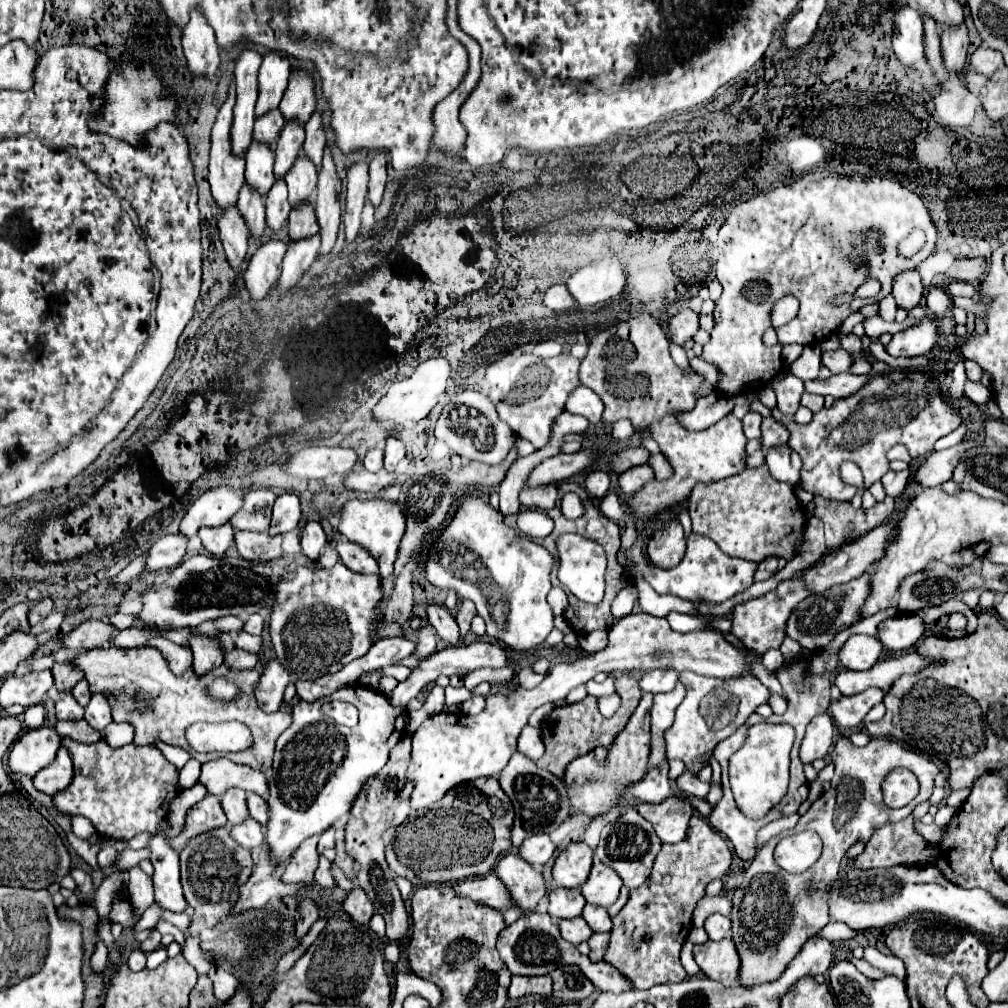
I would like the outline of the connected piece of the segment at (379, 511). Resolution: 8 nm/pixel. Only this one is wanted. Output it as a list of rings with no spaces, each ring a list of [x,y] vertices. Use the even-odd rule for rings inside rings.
[[[352,498],[340,508],[338,520],[340,520],[338,532],[344,538],[364,546],[380,564],[380,576],[388,578],[392,574],[392,564],[398,554],[398,544],[400,544],[400,538],[406,528],[406,518],[404,518],[402,506],[396,500],[384,500],[384,498],[372,498],[372,500]]]

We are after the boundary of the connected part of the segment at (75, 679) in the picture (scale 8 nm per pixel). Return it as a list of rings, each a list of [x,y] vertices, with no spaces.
[[[68,658],[64,662],[54,662],[52,674],[54,674],[54,682],[56,682],[58,690],[72,690],[84,678],[82,670],[78,670],[72,664],[72,658]]]

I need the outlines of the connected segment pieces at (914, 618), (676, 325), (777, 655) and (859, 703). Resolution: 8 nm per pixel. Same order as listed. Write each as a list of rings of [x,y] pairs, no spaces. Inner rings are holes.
[[[918,614],[894,616],[878,624],[878,640],[888,650],[910,650],[924,634],[924,620]]]
[[[682,310],[680,314],[676,314],[674,318],[668,320],[668,334],[670,340],[676,344],[684,344],[686,340],[690,340],[698,330],[698,314],[692,310]]]
[[[772,649],[766,652],[762,656],[762,661],[769,671],[778,670],[784,664],[784,658],[779,649]]]
[[[866,690],[854,696],[842,696],[840,702],[832,702],[828,708],[828,714],[836,718],[836,724],[840,728],[856,728],[862,724],[864,716],[870,712],[870,708],[878,702],[882,702],[884,692],[882,690]]]

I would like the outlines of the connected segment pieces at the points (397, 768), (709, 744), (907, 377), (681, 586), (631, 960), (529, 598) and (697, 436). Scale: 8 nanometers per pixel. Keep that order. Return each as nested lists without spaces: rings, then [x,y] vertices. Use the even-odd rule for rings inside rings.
[[[404,736],[390,752],[390,760],[386,766],[370,780],[366,780],[364,788],[360,790],[358,798],[354,800],[350,808],[350,818],[346,824],[346,852],[354,862],[358,862],[356,872],[356,884],[368,894],[368,898],[374,902],[376,912],[380,912],[386,920],[386,936],[392,942],[400,942],[408,934],[408,914],[406,906],[400,898],[398,886],[392,878],[392,872],[384,860],[384,830],[392,824],[392,806],[398,800],[398,794],[402,792],[406,784],[406,768],[410,762],[410,736]]]
[[[680,672],[680,682],[686,686],[686,698],[676,708],[676,720],[666,730],[668,758],[680,758],[688,770],[698,772],[704,764],[696,762],[704,752],[714,750],[716,744],[736,732],[746,718],[768,700],[768,688],[758,678],[704,678],[692,672]]]
[[[892,370],[888,374],[882,374],[882,386],[878,384],[870,384],[868,382],[854,394],[846,396],[846,398],[838,398],[834,400],[832,408],[822,408],[822,412],[818,412],[810,424],[796,424],[796,422],[784,422],[790,430],[790,440],[788,444],[802,456],[802,488],[812,492],[812,494],[822,494],[824,498],[830,500],[850,500],[858,488],[854,486],[846,486],[840,482],[838,476],[838,466],[842,464],[842,460],[854,460],[862,474],[864,474],[864,488],[870,488],[876,480],[880,480],[886,472],[888,472],[888,460],[886,460],[886,452],[896,446],[896,444],[904,444],[910,452],[912,458],[922,458],[924,454],[930,454],[934,450],[934,442],[946,434],[950,434],[952,430],[956,430],[962,422],[962,416],[956,408],[952,408],[952,404],[946,400],[946,394],[940,386],[940,382],[934,378],[934,390],[928,390],[926,386],[930,384],[930,380],[926,382],[916,382],[912,370]]]
[[[700,534],[700,542],[688,542],[688,558],[682,558],[682,562],[676,568],[664,570],[654,566],[646,554],[644,554],[644,544],[646,540],[642,536],[636,538],[636,542],[624,550],[618,550],[618,562],[622,566],[628,566],[628,562],[632,562],[636,566],[636,572],[640,572],[644,576],[644,580],[658,592],[658,594],[672,594],[678,596],[682,600],[690,600],[690,602],[710,602],[710,604],[720,604],[728,598],[732,598],[734,594],[746,590],[752,582],[754,582],[754,572],[756,572],[756,562],[744,562],[732,556],[726,556],[714,540],[710,540],[708,536]]]
[[[694,816],[682,842],[662,846],[648,882],[632,890],[628,906],[624,906],[624,910],[620,910],[620,914],[614,918],[612,932],[592,934],[588,940],[590,960],[600,962],[604,957],[606,962],[630,978],[636,988],[652,988],[656,984],[684,980],[686,972],[680,964],[680,948],[692,928],[692,912],[696,904],[706,896],[708,882],[722,878],[728,868],[730,850],[724,838],[712,830],[706,820]]]
[[[464,496],[460,500],[460,506],[458,506],[454,518],[442,528],[442,532],[438,534],[438,540],[432,542],[432,546],[426,554],[424,578],[432,586],[456,590],[462,598],[472,600],[476,604],[478,614],[486,622],[486,634],[490,638],[500,640],[510,650],[528,652],[528,650],[540,646],[554,628],[554,624],[552,624],[554,616],[546,602],[546,594],[552,588],[552,584],[550,584],[552,566],[554,566],[552,554],[548,554],[548,550],[544,550],[542,546],[518,536],[512,528],[508,528],[502,522],[500,510],[492,508],[480,496]]]
[[[676,414],[664,416],[660,422],[656,422],[656,426],[652,426],[650,434],[652,438],[658,442],[662,454],[668,458],[668,462],[674,468],[674,474],[664,480],[652,480],[648,482],[648,486],[644,486],[642,490],[638,490],[632,498],[626,498],[628,506],[640,516],[640,518],[654,518],[660,512],[664,512],[670,506],[682,504],[686,500],[686,496],[692,492],[692,488],[698,482],[714,482],[714,480],[722,480],[734,474],[740,474],[746,468],[746,436],[742,432],[742,422],[738,418],[734,418],[732,414],[724,416],[720,422],[708,426],[706,430],[700,432],[686,432],[686,428],[682,428],[676,420]]]

